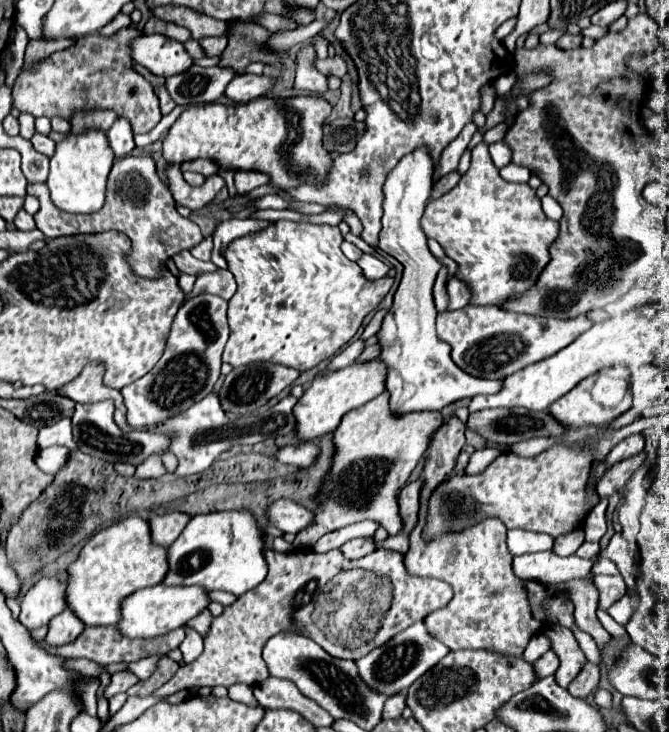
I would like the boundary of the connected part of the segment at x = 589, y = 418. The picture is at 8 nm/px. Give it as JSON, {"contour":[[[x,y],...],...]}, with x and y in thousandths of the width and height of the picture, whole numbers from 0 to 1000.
{"contour":[[[877,515],[877,520],[865,520],[865,526],[859,526],[859,531],[848,537],[848,542],[839,542],[836,548],[830,548],[830,553],[824,553],[821,564],[836,578],[862,586],[874,581],[901,583],[943,556],[943,537],[937,537],[922,556],[892,553],[889,548],[883,548],[883,523],[886,523],[883,515]]]}

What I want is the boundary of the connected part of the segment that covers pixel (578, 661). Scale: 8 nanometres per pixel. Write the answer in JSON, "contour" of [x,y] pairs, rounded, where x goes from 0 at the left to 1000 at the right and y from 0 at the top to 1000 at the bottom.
{"contour":[[[824,851],[824,859],[812,859],[812,867],[821,870],[824,876],[824,889],[833,892],[839,908],[830,919],[833,925],[833,933],[839,939],[848,939],[854,933],[854,928],[868,917],[874,900],[871,900],[871,889],[865,887],[865,878],[859,876],[857,865],[845,857],[836,857],[836,854],[827,854]]]}

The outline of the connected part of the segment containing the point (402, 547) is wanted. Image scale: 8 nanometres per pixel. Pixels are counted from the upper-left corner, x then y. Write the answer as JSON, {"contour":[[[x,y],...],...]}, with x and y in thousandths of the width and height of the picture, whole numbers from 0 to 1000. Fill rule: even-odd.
{"contour":[[[596,728],[596,731],[590,731],[590,734],[578,734],[575,742],[572,742],[570,747],[575,747],[575,750],[587,750],[587,753],[605,758],[605,755],[608,755],[608,747],[611,747],[611,731]]]}

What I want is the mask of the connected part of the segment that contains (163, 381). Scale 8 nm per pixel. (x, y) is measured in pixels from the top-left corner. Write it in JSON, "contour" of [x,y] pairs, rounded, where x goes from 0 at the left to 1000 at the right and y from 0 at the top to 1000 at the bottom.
{"contour":[[[294,403],[280,411],[262,430],[250,460],[247,482],[238,496],[202,523],[181,531],[190,553],[190,575],[199,583],[235,581],[283,559],[318,534],[330,510],[330,482],[342,463],[339,411],[324,403]]]}

